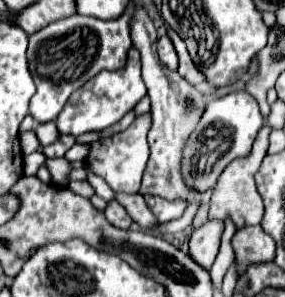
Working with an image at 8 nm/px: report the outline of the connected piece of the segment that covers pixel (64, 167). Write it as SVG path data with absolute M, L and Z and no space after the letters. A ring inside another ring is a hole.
M53 158L47 160L47 168L53 174L55 184L69 184L69 172L75 168L81 168L83 162L69 162L67 158Z

